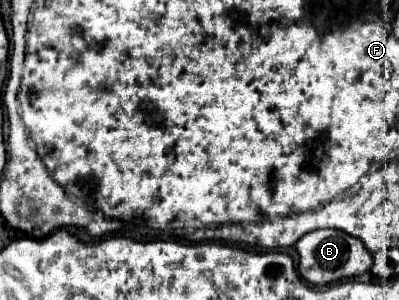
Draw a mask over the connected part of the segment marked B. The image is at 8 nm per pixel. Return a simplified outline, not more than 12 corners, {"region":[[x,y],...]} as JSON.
{"region":[[313,230],[295,246],[311,284],[361,276],[373,264],[343,230]]}

